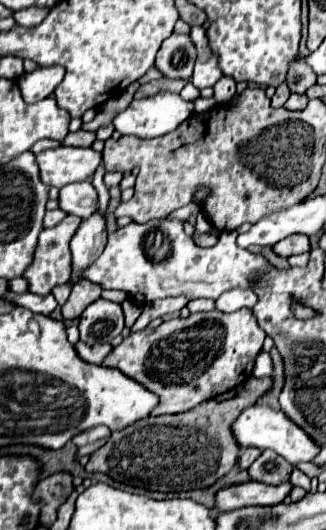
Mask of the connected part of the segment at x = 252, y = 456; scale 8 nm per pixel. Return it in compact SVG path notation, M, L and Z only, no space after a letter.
M246 447L246 449L240 453L240 467L242 467L242 469L248 469L248 467L258 459L260 453L262 453L262 451L258 451L256 447Z

